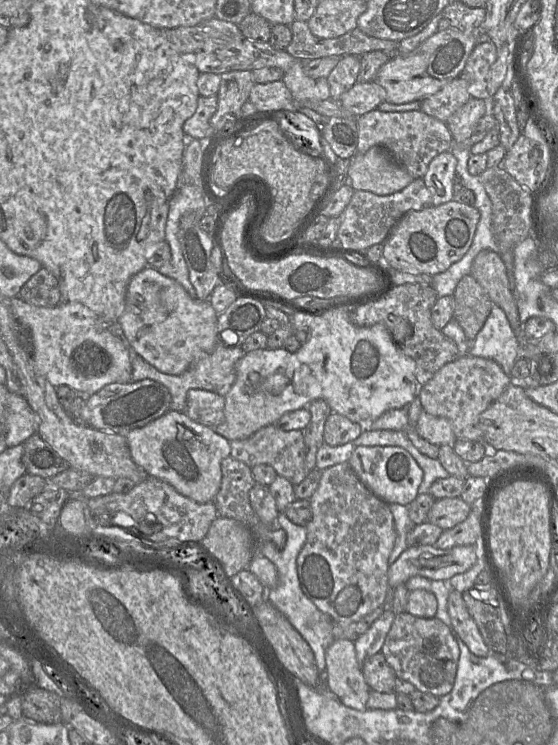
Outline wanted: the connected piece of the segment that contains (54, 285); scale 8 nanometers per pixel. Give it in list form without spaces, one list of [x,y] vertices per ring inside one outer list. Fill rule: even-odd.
[[[43,266],[22,286],[17,297],[38,307],[52,308],[62,302],[57,278]]]

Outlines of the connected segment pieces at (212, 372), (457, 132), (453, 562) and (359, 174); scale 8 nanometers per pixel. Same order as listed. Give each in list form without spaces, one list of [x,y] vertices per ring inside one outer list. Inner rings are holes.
[[[217,343],[211,353],[202,355],[186,371],[178,375],[170,375],[157,370],[130,348],[131,381],[152,379],[163,384],[169,390],[172,397],[170,410],[186,413],[187,393],[190,389],[204,389],[225,396],[229,388],[232,387],[232,383],[236,380],[235,364],[244,355],[245,352],[241,347],[226,347]]]
[[[474,98],[459,108],[445,122],[455,143],[467,140],[485,115],[484,99]]]
[[[431,545],[408,547],[401,556],[389,566],[388,585],[394,589],[400,584],[405,584],[414,576],[447,582],[454,575],[469,570],[476,563],[476,560],[476,545],[455,546],[444,550]]]
[[[373,146],[365,153],[355,153],[350,159],[350,165],[347,171],[347,182],[354,190],[370,191],[379,196],[385,196],[401,191],[414,178],[399,166],[382,147]]]

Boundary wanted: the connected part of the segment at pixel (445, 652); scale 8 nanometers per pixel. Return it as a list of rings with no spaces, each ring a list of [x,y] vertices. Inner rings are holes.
[[[408,612],[396,615],[381,652],[394,670],[396,677],[410,682],[416,690],[437,697],[442,697],[451,692],[456,679],[460,649],[450,628],[438,618],[420,618]]]

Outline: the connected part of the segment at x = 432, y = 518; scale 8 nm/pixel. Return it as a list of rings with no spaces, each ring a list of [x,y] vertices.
[[[460,497],[442,498],[433,503],[427,522],[440,527],[443,531],[448,530],[462,523],[471,510],[472,507]]]

